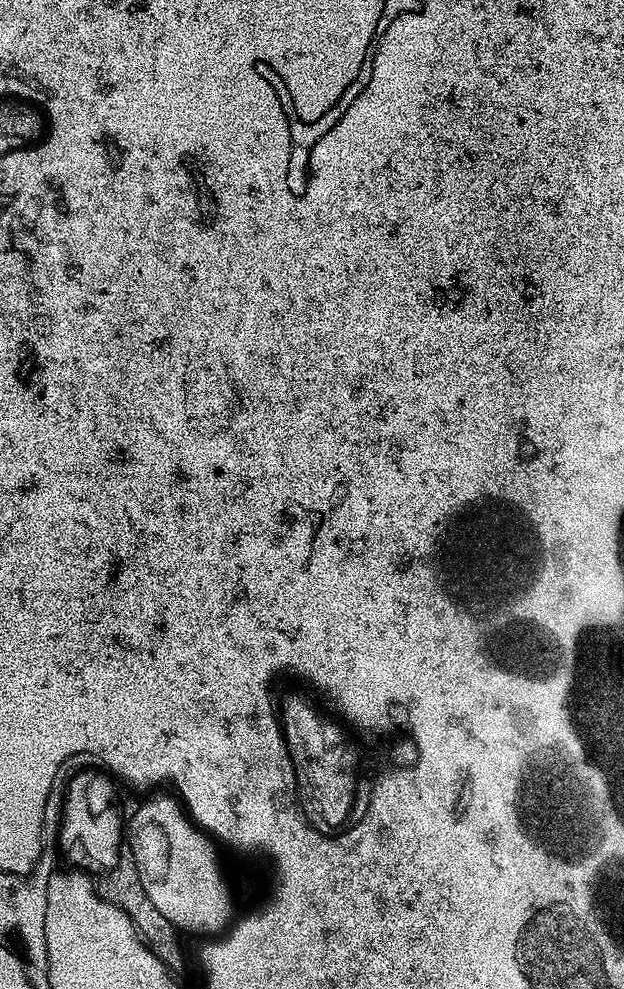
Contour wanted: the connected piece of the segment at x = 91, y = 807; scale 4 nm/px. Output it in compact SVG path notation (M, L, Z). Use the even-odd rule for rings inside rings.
M77 771L65 785L57 843L59 851L73 867L90 874L103 874L118 860L119 846L124 841L124 817L111 777L105 773Z

